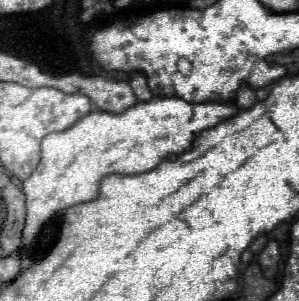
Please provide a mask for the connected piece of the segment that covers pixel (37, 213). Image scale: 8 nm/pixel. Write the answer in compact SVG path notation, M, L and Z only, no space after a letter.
M154 97L148 103L136 103L134 107L126 109L124 113L92 111L84 119L76 121L76 125L68 127L66 131L46 135L40 145L42 147L40 165L22 183L24 195L26 195L26 223L24 223L24 231L22 231L20 253L32 249L32 243L36 241L36 235L40 233L42 225L48 219L52 219L56 213L66 211L72 205L88 203L88 201L96 199L100 193L100 181L104 177L150 171L168 155L178 155L178 153L188 151L198 133L202 133L204 129L210 129L212 125L218 125L220 121L226 121L228 117L234 117L234 115L236 115L234 103L186 103L178 97Z

